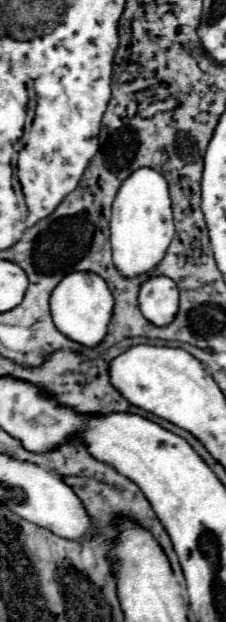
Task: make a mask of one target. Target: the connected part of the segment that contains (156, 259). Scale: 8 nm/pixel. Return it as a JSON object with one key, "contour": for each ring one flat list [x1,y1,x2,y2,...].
{"contour":[[151,168,135,170,119,188,111,216,111,250,113,264,125,278,149,274,165,256,175,234,169,186,161,172]]}

